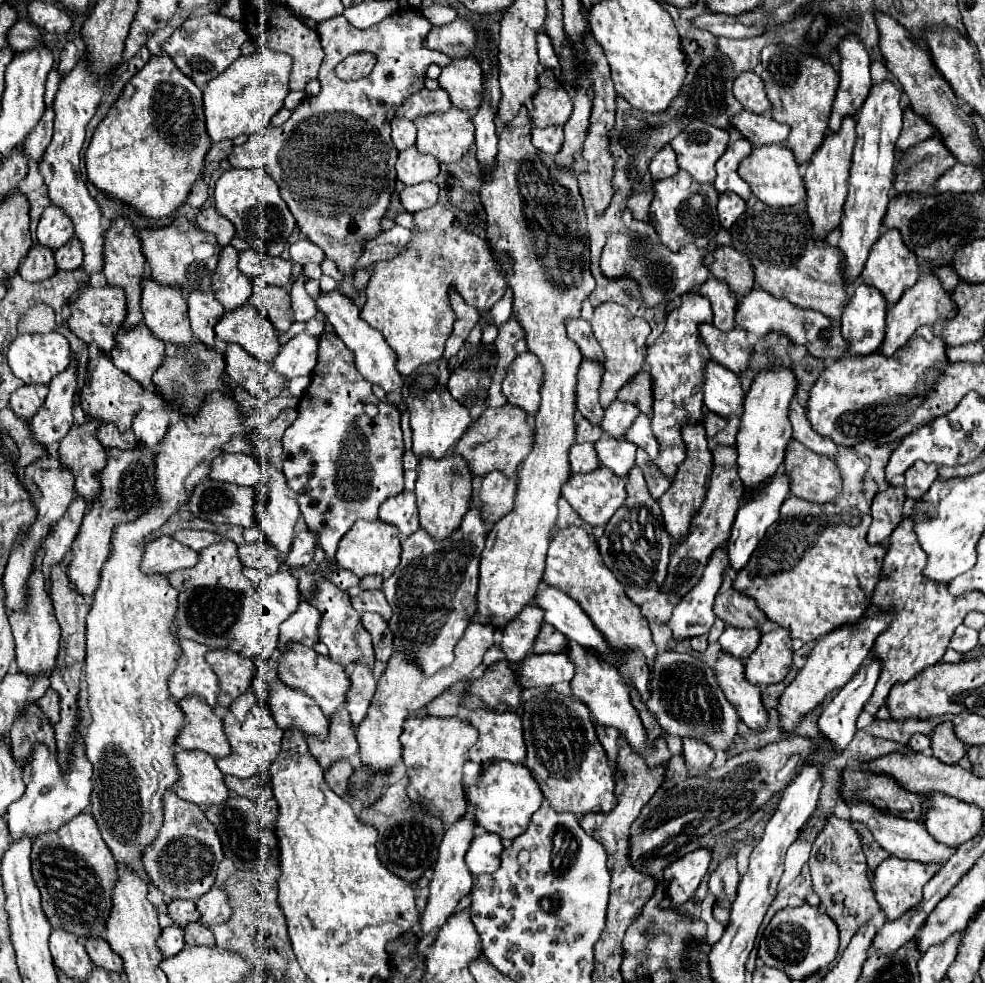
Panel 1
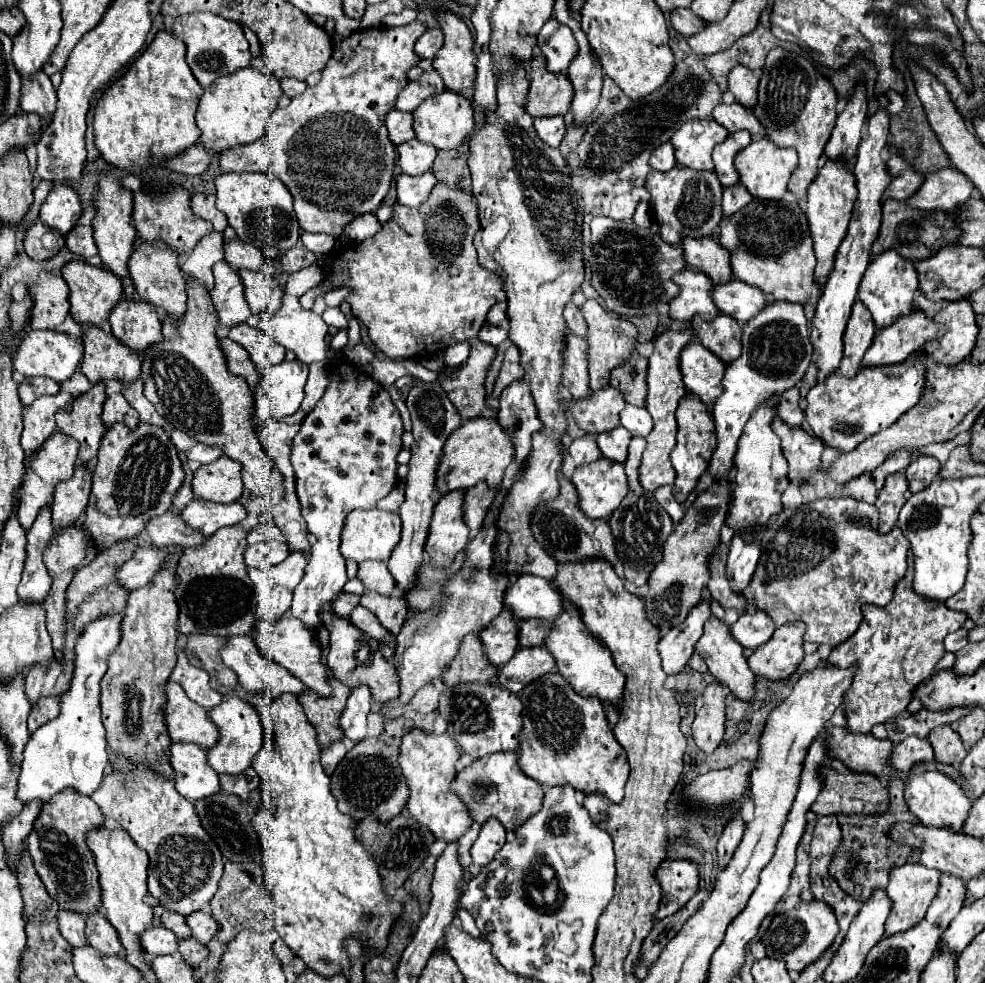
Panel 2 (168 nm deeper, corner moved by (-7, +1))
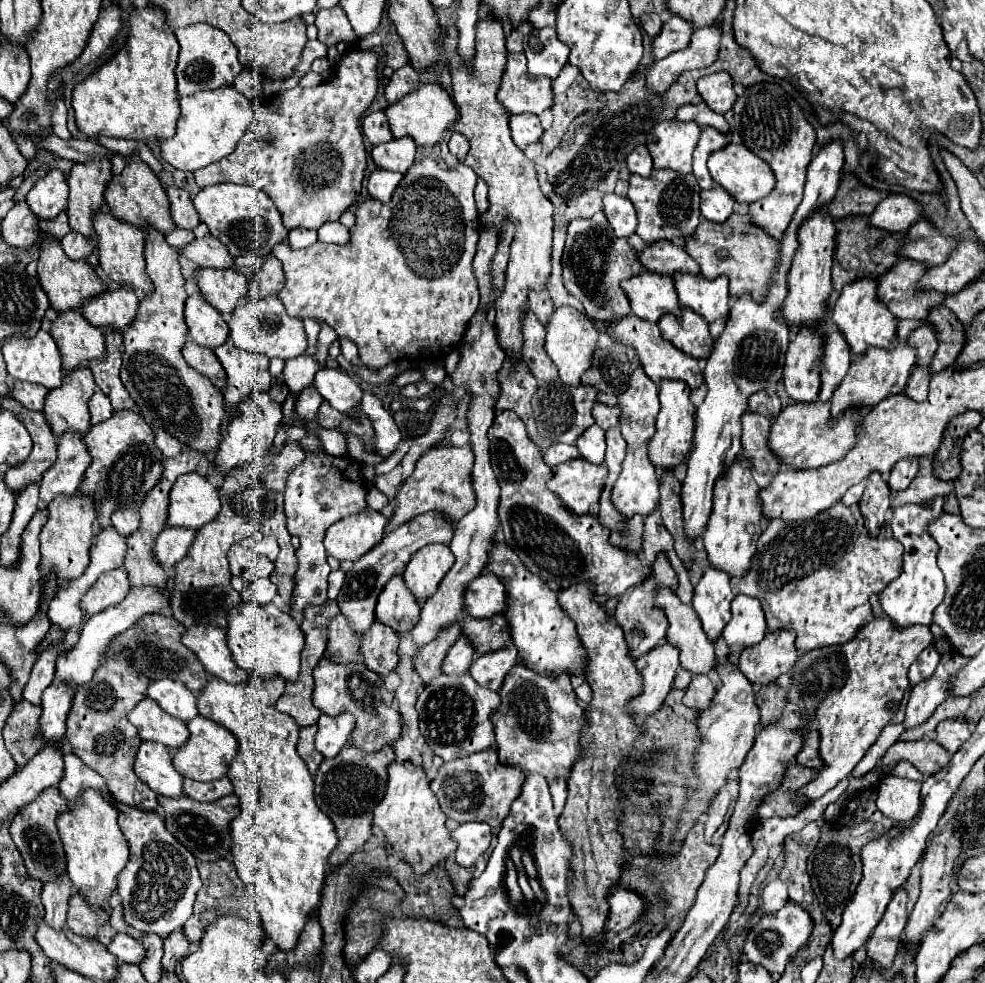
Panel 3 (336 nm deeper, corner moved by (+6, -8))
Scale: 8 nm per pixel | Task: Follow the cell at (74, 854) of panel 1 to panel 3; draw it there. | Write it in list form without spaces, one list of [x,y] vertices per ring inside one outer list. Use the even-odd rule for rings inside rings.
[[[47,787],[39,793],[39,797],[31,803],[27,803],[13,819],[11,823],[11,837],[19,849],[19,853],[25,859],[25,867],[29,871],[31,877],[39,879],[39,881],[51,881],[55,879],[59,873],[65,873],[65,853],[63,853],[63,843],[59,839],[57,833],[57,813],[67,811],[67,799],[61,795],[61,791],[57,787]]]

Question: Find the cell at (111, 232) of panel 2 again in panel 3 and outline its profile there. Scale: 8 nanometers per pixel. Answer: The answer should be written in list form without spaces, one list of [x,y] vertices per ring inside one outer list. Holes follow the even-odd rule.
[[[83,161],[75,163],[67,175],[69,199],[67,199],[67,217],[69,227],[77,233],[91,237],[93,231],[93,213],[99,209],[105,193],[107,181],[113,177],[111,161]]]

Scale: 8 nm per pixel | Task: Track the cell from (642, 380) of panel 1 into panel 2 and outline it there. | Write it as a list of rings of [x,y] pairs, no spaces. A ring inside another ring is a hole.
[[[634,352],[628,364],[612,372],[612,386],[624,394],[628,404],[646,406],[646,394],[648,394],[646,370],[648,370],[648,360],[642,358],[638,352]]]

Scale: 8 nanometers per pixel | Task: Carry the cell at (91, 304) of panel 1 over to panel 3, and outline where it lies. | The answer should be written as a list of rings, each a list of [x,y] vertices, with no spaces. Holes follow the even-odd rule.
[[[45,237],[39,243],[37,277],[39,277],[39,283],[41,283],[43,291],[47,293],[51,307],[55,311],[67,311],[67,309],[73,309],[73,307],[81,307],[89,297],[95,297],[97,293],[107,289],[107,285],[97,277],[93,267],[85,259],[77,259],[77,261],[69,259],[63,253],[61,243],[55,237]]]

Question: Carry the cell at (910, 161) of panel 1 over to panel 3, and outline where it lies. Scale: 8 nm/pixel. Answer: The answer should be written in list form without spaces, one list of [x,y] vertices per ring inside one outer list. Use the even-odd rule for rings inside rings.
[[[847,173],[841,177],[839,189],[833,201],[827,205],[827,209],[833,219],[841,219],[845,215],[871,215],[875,205],[887,195],[889,193],[875,191],[861,185],[861,181],[857,181],[855,175]]]

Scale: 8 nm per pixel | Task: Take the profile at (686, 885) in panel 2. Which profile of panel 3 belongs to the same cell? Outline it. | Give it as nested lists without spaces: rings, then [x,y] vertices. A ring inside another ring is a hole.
[[[615,889],[611,893],[611,897],[607,897],[607,903],[609,903],[609,913],[607,913],[607,919],[605,919],[605,927],[603,927],[603,933],[619,933],[627,927],[631,927],[639,915],[645,911],[645,901],[639,899],[633,891],[627,891],[627,889]]]

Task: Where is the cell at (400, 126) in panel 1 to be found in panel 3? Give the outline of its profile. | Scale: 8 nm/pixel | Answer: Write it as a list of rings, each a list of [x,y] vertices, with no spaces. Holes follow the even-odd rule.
[[[377,111],[377,113],[367,113],[361,121],[361,129],[363,129],[363,135],[373,143],[373,145],[379,145],[383,141],[389,141],[393,139],[391,137],[391,131],[389,131],[389,125],[387,125],[387,117],[383,111]]]

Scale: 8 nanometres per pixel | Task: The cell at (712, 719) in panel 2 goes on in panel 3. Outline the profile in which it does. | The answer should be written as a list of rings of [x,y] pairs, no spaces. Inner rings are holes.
[[[693,675],[689,687],[685,689],[683,703],[687,707],[693,707],[693,709],[701,711],[701,709],[705,709],[709,705],[713,695],[715,695],[715,687],[713,687],[711,679],[705,677],[705,675]]]

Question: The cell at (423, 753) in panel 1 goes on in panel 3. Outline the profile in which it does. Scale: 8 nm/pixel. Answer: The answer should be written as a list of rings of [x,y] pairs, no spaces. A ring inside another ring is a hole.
[[[393,761],[387,771],[387,791],[373,811],[373,825],[385,833],[387,847],[401,853],[403,861],[407,861],[415,873],[427,873],[455,851],[455,845],[445,827],[447,817],[441,813],[439,801],[431,793],[429,779],[421,767],[415,767],[409,761]]]

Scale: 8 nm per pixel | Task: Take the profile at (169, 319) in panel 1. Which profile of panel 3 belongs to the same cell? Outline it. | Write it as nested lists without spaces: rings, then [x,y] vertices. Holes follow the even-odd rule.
[[[103,205],[95,211],[95,223],[93,229],[97,233],[97,257],[99,265],[105,271],[105,275],[115,281],[117,285],[129,285],[137,291],[137,295],[147,295],[151,293],[151,279],[145,273],[145,257],[143,257],[143,245],[145,245],[145,235],[143,229],[137,225],[129,225],[115,215],[111,215],[109,207]]]

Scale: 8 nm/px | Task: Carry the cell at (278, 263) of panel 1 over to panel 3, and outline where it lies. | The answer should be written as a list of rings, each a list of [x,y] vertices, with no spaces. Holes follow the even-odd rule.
[[[211,235],[193,239],[189,245],[183,247],[181,255],[191,259],[197,267],[215,267],[215,269],[233,267],[233,259],[227,253],[227,249],[221,245],[219,239],[215,239]]]

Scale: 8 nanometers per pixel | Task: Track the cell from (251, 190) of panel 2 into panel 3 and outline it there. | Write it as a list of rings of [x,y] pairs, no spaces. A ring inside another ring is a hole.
[[[221,183],[213,187],[205,187],[193,199],[195,209],[203,223],[207,223],[213,237],[217,237],[231,253],[231,257],[239,255],[261,255],[267,257],[279,241],[289,235],[289,229],[283,227],[281,213],[267,193],[249,185]]]

